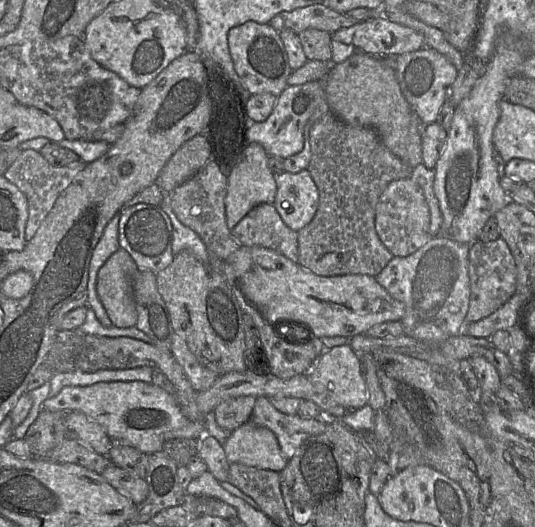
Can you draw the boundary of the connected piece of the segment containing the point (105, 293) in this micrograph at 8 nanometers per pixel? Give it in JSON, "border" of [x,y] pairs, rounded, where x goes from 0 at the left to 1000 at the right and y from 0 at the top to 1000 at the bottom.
{"border":[[[221,471],[187,507],[179,552],[211,619],[250,619],[256,590],[247,550],[247,529],[258,505],[243,482]]]}

